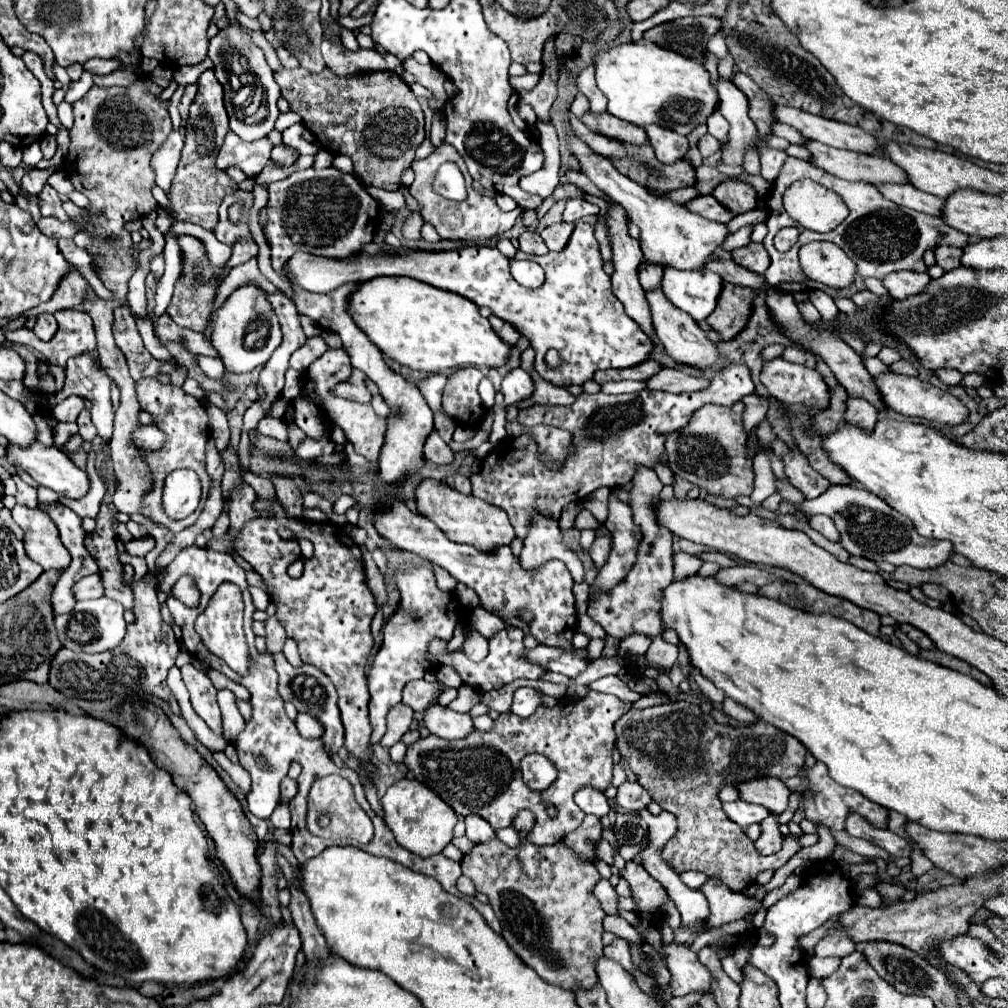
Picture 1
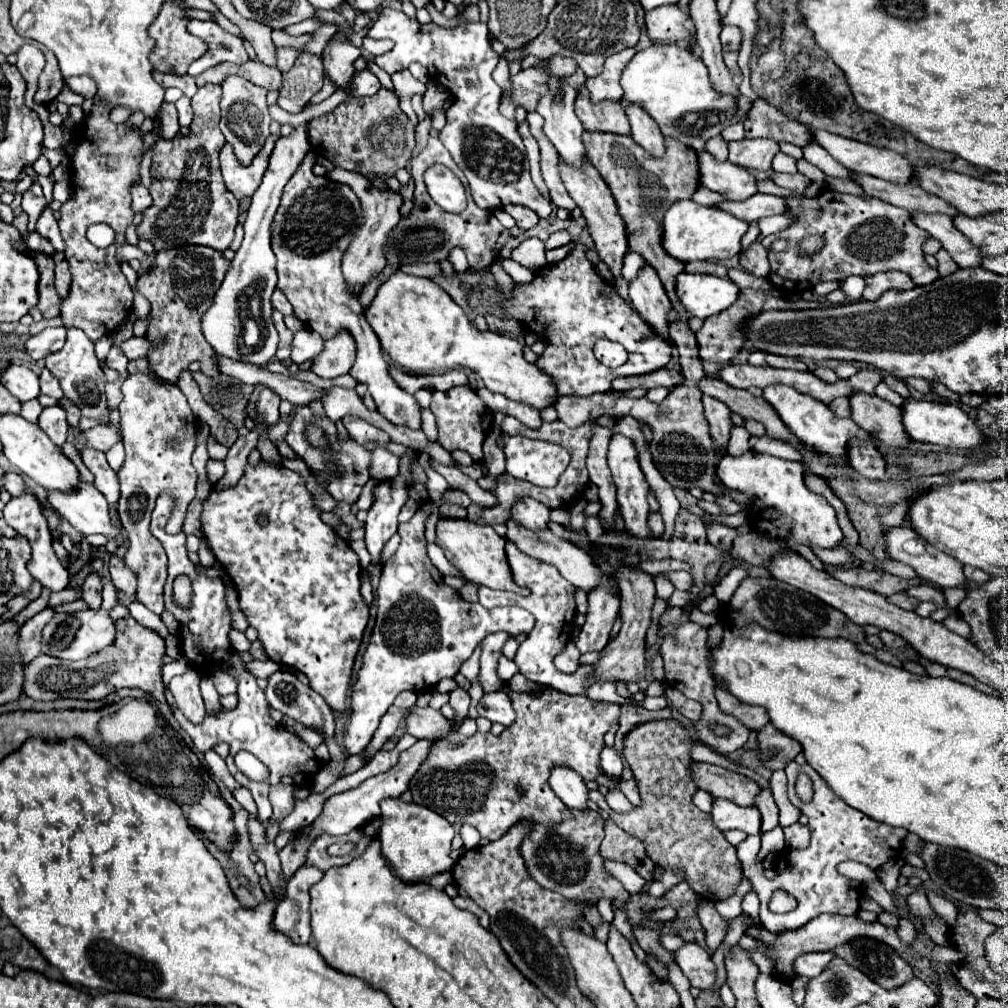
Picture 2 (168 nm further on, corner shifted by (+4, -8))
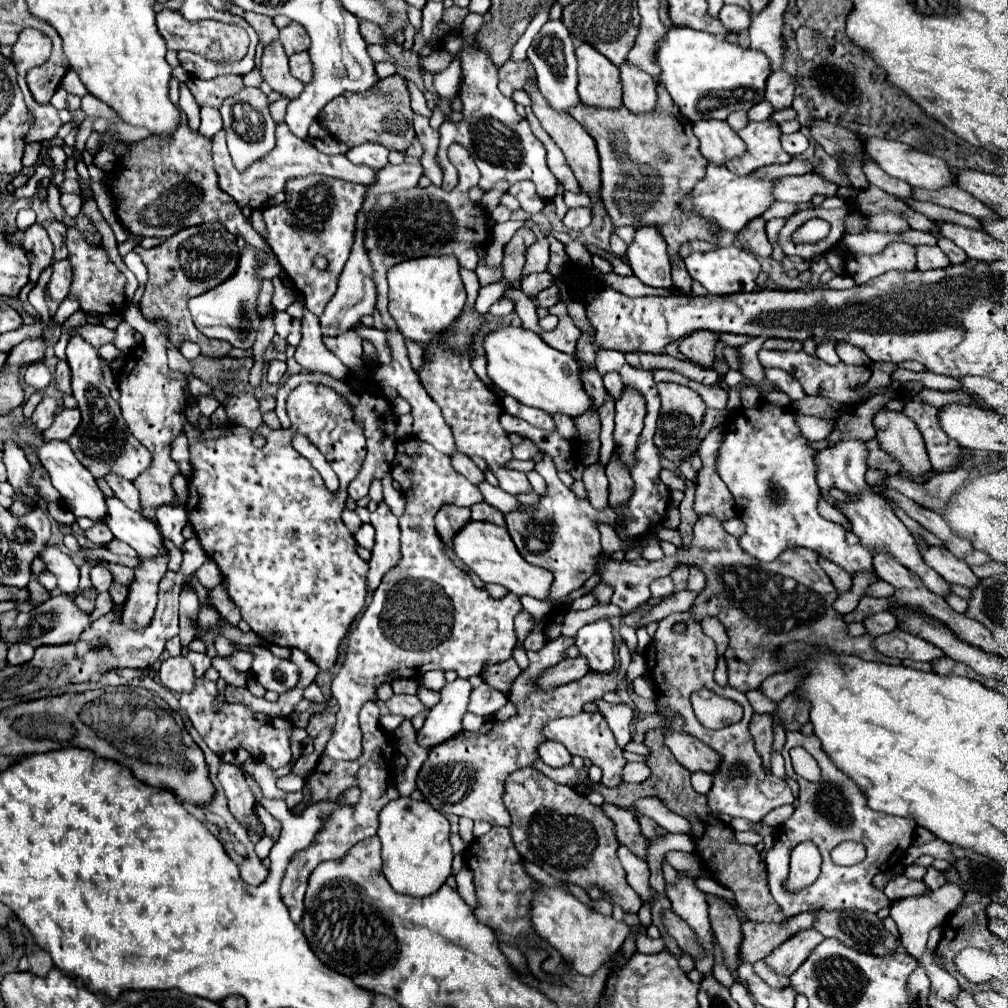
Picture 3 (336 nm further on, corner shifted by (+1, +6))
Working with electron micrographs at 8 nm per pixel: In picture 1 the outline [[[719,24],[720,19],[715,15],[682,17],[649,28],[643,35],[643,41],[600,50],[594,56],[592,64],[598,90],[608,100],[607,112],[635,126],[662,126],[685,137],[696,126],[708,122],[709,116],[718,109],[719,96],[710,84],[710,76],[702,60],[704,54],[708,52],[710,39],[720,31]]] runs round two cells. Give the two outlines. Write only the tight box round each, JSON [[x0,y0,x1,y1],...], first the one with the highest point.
[[643,15,720,60],[592,41,719,136]]

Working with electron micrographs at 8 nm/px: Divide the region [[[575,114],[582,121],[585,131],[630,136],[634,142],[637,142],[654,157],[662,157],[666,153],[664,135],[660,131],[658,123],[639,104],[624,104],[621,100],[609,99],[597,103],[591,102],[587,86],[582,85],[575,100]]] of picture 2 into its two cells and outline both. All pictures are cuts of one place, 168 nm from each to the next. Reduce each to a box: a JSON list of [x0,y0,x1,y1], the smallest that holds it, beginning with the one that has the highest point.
[[575,85,631,136],[625,104,666,157]]

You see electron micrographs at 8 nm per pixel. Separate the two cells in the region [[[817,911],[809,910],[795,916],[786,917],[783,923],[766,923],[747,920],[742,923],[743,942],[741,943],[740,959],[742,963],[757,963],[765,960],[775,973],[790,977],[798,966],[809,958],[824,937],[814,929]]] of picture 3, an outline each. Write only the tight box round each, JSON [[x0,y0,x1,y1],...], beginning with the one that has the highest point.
[[740,910,817,963],[764,929,823,977]]

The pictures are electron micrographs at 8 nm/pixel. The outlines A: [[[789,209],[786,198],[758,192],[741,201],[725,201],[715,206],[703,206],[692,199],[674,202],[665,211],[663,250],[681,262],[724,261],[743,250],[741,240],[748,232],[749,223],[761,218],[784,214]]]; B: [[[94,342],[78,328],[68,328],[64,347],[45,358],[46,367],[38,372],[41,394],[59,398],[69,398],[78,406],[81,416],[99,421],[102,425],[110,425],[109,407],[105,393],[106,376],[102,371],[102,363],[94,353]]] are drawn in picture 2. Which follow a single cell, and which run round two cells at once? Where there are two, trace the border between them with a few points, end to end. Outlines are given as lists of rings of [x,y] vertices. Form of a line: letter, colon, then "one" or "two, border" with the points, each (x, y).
A: two, border (716, 206), (733, 215), (749, 222)
B: two, border (45, 369), (47, 368), (57, 378), (63, 396)

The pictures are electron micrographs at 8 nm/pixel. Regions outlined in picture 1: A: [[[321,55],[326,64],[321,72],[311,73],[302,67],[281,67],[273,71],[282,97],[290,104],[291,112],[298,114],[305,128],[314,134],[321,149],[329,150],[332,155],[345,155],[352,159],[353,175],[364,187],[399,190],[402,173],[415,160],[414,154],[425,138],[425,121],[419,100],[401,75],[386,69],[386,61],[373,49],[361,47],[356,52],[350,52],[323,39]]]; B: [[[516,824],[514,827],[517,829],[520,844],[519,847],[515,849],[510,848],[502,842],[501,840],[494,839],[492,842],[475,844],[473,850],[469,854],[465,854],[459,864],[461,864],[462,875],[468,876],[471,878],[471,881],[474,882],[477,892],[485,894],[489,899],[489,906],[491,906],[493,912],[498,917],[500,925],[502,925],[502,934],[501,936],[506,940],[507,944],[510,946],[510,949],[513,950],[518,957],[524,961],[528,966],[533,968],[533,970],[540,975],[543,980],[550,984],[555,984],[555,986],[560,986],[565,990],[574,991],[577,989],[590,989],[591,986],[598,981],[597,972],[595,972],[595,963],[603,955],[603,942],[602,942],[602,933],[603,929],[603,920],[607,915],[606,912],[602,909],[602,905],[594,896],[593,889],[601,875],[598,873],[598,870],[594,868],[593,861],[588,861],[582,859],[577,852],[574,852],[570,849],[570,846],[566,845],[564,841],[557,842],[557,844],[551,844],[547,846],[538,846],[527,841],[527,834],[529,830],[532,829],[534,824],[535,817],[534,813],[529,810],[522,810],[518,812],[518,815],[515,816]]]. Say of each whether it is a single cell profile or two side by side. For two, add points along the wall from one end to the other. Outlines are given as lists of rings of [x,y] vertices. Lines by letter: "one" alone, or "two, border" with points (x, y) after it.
A: two, border (326, 67), (329, 67), (336, 74), (385, 69)
B: one

